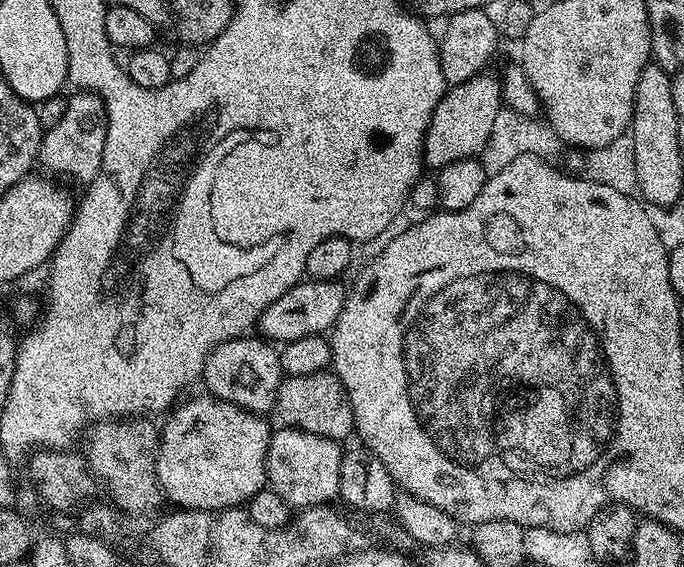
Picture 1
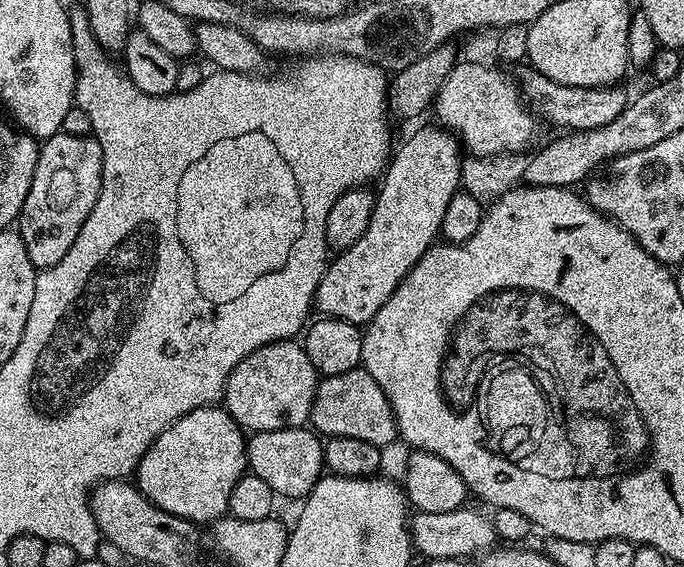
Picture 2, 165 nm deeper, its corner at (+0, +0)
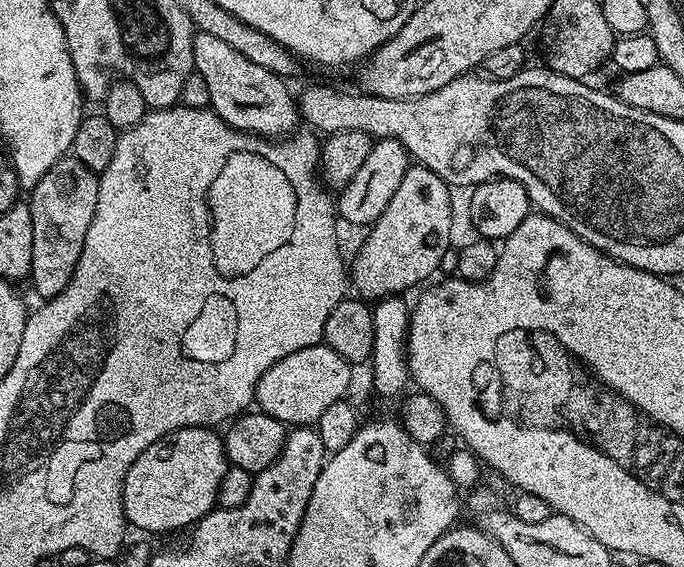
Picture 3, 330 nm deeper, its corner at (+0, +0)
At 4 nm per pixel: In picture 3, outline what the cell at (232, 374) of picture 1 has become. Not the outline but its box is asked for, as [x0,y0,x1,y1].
[255,343,353,426]

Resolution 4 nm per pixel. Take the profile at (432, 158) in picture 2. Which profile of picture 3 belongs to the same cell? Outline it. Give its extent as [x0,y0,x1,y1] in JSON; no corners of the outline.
[350,166,453,302]

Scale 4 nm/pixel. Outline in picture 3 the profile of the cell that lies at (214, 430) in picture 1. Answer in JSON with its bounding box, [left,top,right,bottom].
[124,427,229,532]

